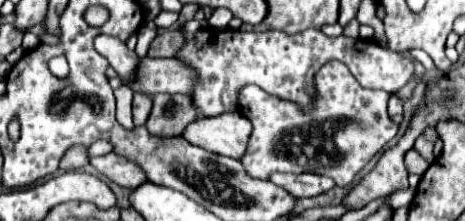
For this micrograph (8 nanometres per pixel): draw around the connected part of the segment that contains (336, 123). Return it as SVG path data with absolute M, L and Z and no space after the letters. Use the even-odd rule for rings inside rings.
M329 61L317 73L317 107L313 113L305 115L299 107L291 101L283 101L279 97L267 95L263 89L255 85L243 87L239 93L239 111L253 123L253 135L247 149L245 159L241 161L247 167L249 175L259 179L267 179L271 171L285 171L285 173L317 173L331 177L339 187L347 187L353 183L357 173L397 135L399 127L387 115L387 99L385 91L365 89L351 77L349 69L339 61Z

